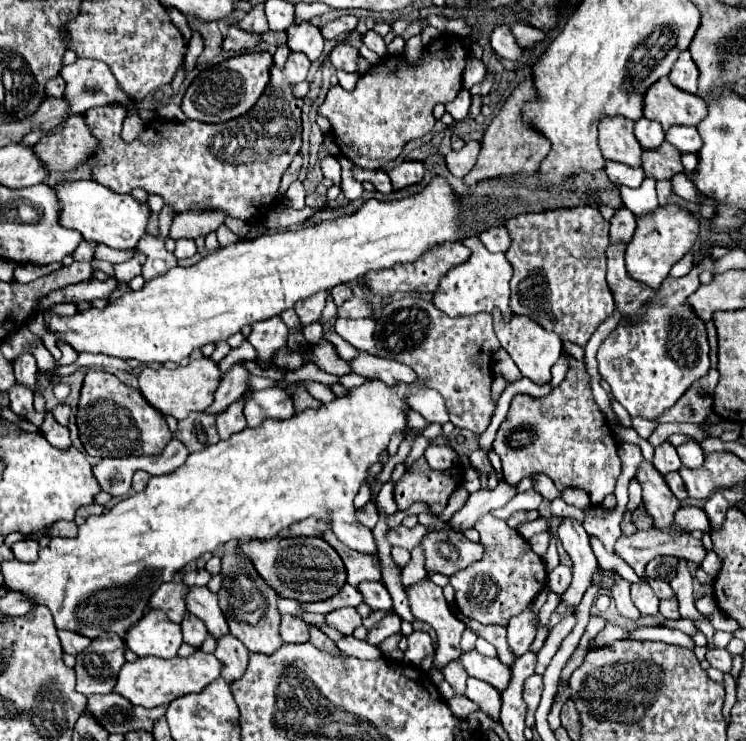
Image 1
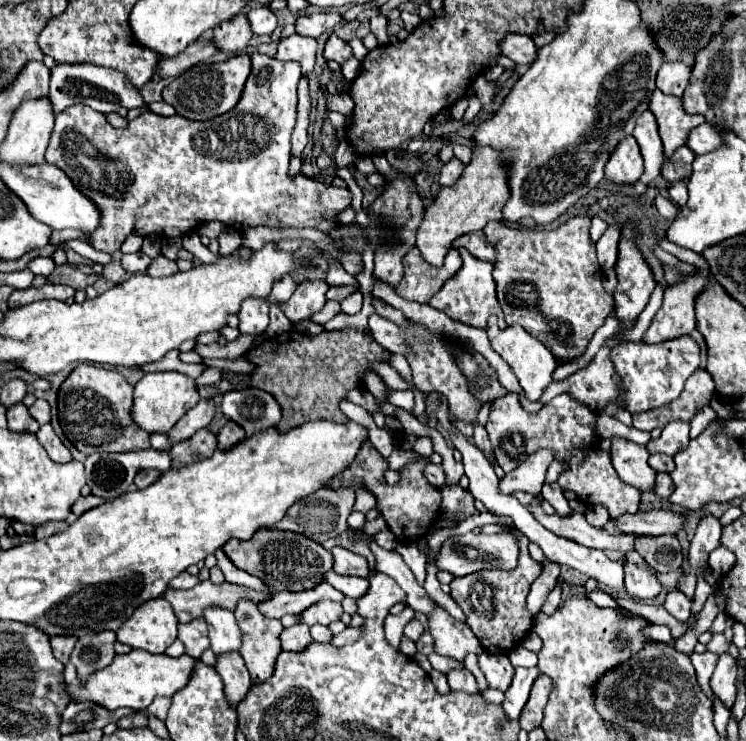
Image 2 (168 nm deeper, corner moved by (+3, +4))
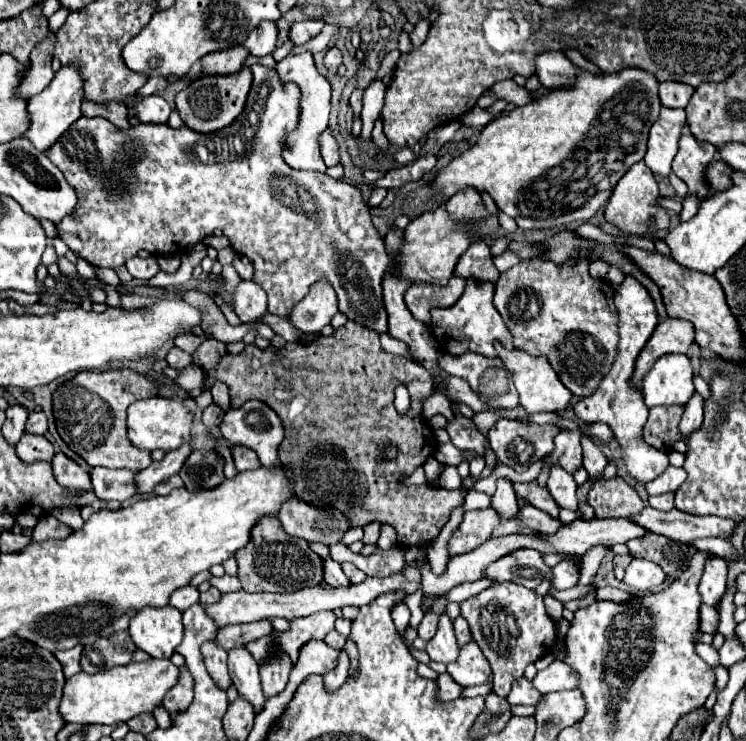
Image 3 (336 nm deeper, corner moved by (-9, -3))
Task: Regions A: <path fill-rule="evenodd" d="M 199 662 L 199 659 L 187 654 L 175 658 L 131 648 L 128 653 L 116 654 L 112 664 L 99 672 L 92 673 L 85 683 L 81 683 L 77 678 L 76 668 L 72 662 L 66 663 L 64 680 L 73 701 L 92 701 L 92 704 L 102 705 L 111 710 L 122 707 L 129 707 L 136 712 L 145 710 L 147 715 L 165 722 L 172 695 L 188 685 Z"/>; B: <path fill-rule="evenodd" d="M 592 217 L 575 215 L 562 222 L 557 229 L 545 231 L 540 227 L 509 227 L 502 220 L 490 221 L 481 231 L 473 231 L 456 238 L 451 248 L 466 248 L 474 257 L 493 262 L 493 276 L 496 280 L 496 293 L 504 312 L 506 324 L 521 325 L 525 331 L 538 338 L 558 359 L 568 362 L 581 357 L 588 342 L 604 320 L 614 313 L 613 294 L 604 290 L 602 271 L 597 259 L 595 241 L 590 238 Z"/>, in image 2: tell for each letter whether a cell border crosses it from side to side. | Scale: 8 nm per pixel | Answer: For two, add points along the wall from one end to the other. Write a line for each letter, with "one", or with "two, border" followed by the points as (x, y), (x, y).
A: two, border (170, 698), (157, 696), (145, 710)
B: two, border (483, 230), (483, 235), (495, 252), (494, 262)

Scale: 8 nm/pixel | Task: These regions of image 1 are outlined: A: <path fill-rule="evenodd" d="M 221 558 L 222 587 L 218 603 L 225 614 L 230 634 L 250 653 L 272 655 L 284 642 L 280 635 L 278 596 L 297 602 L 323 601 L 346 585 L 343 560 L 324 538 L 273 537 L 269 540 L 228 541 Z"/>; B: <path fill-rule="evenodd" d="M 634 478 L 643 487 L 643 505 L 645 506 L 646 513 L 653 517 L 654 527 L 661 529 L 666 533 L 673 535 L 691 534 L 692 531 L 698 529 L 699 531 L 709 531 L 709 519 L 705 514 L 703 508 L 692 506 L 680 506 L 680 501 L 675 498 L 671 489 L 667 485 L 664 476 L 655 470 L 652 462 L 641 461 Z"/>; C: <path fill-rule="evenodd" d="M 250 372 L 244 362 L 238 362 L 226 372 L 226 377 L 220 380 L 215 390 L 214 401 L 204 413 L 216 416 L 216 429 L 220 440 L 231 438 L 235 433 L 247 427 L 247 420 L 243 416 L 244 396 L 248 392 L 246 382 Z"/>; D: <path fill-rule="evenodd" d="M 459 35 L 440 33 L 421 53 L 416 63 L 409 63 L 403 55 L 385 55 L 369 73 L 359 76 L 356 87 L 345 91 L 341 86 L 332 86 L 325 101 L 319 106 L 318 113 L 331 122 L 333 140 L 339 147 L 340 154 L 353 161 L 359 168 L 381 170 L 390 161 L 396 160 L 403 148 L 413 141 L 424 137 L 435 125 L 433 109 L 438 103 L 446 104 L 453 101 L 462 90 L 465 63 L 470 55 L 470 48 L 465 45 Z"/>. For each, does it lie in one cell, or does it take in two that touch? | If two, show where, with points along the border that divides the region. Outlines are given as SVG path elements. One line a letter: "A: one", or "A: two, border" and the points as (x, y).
A: two, border (240, 542), (236, 550), (252, 562), (254, 569), (278, 595)
B: two, border (680, 506), (674, 513), (673, 526), (684, 533)
C: two, border (243, 398), (238, 398), (216, 416)
D: one

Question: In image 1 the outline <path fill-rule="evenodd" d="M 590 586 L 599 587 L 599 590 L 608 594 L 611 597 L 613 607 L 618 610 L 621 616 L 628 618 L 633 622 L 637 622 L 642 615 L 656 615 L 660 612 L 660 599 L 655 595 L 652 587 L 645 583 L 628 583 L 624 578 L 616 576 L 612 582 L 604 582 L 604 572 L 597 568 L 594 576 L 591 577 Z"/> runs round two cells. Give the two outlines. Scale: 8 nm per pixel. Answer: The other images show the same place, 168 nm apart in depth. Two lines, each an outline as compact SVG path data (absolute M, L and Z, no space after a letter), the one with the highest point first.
M597 568L594 576L591 577L590 586L599 587L599 590L611 597L613 607L618 610L621 616L628 618L633 622L637 622L642 616L630 596L630 583L624 578L616 576L612 582L604 582L604 572Z
M646 582L630 584L630 596L641 615L656 615L660 612L660 599Z

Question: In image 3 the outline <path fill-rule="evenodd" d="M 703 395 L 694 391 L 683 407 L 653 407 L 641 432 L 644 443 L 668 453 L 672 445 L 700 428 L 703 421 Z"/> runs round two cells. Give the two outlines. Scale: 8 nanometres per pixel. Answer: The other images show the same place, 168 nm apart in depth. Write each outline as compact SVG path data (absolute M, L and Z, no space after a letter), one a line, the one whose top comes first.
M694 391L690 400L683 406L684 410L679 422L679 430L685 437L700 428L703 421L704 402L703 395L698 391Z
M677 405L649 409L641 432L644 443L656 450L668 453L675 442L685 438L679 430L683 410L684 407L677 407Z

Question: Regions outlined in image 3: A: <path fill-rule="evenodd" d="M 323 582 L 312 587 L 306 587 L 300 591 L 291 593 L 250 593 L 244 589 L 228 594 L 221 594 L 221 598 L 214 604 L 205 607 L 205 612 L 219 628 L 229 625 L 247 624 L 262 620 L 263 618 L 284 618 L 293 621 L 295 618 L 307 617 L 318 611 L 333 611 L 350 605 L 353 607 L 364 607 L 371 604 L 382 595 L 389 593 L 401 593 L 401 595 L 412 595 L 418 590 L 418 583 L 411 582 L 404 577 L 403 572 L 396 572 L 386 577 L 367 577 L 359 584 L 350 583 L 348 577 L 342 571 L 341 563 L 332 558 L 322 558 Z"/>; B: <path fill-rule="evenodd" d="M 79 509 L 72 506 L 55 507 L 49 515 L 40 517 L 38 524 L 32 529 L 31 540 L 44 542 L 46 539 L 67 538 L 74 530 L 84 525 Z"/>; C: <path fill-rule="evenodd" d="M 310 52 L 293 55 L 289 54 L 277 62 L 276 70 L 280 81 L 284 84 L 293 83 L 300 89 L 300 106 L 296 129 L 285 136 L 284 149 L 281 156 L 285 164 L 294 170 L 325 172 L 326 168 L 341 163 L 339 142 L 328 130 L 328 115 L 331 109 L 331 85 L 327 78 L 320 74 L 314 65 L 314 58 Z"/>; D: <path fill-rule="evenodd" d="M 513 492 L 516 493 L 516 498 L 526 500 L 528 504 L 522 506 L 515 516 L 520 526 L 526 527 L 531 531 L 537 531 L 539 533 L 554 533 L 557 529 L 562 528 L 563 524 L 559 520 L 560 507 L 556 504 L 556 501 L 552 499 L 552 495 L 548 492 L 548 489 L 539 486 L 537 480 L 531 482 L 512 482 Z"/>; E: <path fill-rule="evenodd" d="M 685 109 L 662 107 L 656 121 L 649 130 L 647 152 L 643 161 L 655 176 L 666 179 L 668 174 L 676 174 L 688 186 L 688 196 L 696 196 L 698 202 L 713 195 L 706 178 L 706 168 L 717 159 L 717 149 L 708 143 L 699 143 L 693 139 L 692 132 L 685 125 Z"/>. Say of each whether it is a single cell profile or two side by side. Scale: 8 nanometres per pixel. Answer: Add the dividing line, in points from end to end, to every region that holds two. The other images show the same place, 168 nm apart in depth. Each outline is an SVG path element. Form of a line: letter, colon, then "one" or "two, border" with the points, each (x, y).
A: two, border (323, 582), (335, 586), (350, 583)
B: two, border (49, 515), (51, 514), (73, 530)
C: two, border (327, 129), (317, 138), (319, 155), (326, 167)
D: two, border (528, 504), (530, 503), (545, 511), (551, 517), (558, 519)
E: two, border (684, 124), (680, 130), (677, 152), (670, 165), (671, 172)

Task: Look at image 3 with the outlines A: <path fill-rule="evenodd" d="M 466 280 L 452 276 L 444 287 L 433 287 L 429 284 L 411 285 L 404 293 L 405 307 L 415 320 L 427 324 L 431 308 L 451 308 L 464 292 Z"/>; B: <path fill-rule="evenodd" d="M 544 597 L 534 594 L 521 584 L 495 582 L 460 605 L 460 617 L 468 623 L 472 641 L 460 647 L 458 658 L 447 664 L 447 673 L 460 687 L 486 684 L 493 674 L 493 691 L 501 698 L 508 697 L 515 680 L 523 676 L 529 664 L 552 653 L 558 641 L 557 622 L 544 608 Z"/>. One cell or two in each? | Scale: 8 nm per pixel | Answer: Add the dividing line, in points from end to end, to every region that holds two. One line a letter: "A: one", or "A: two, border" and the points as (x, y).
A: one
B: two, border (472, 641), (483, 653), (492, 673)

